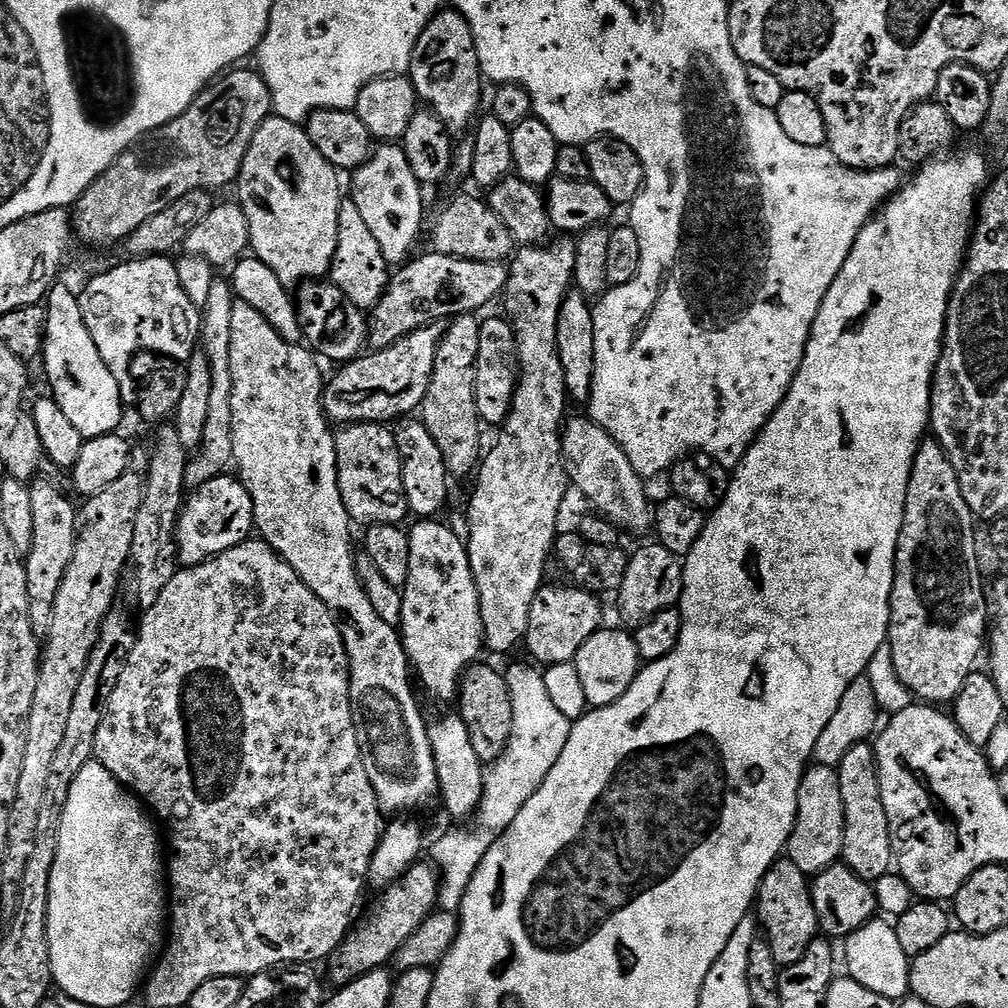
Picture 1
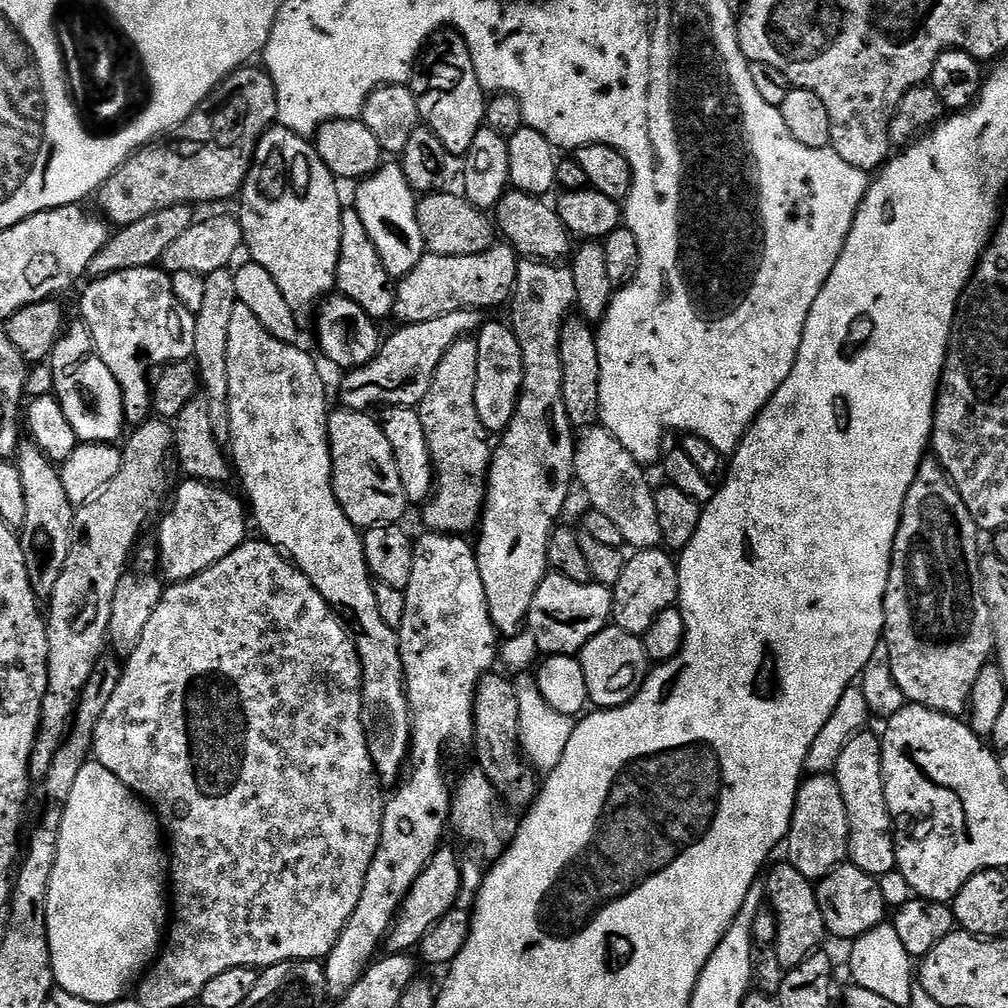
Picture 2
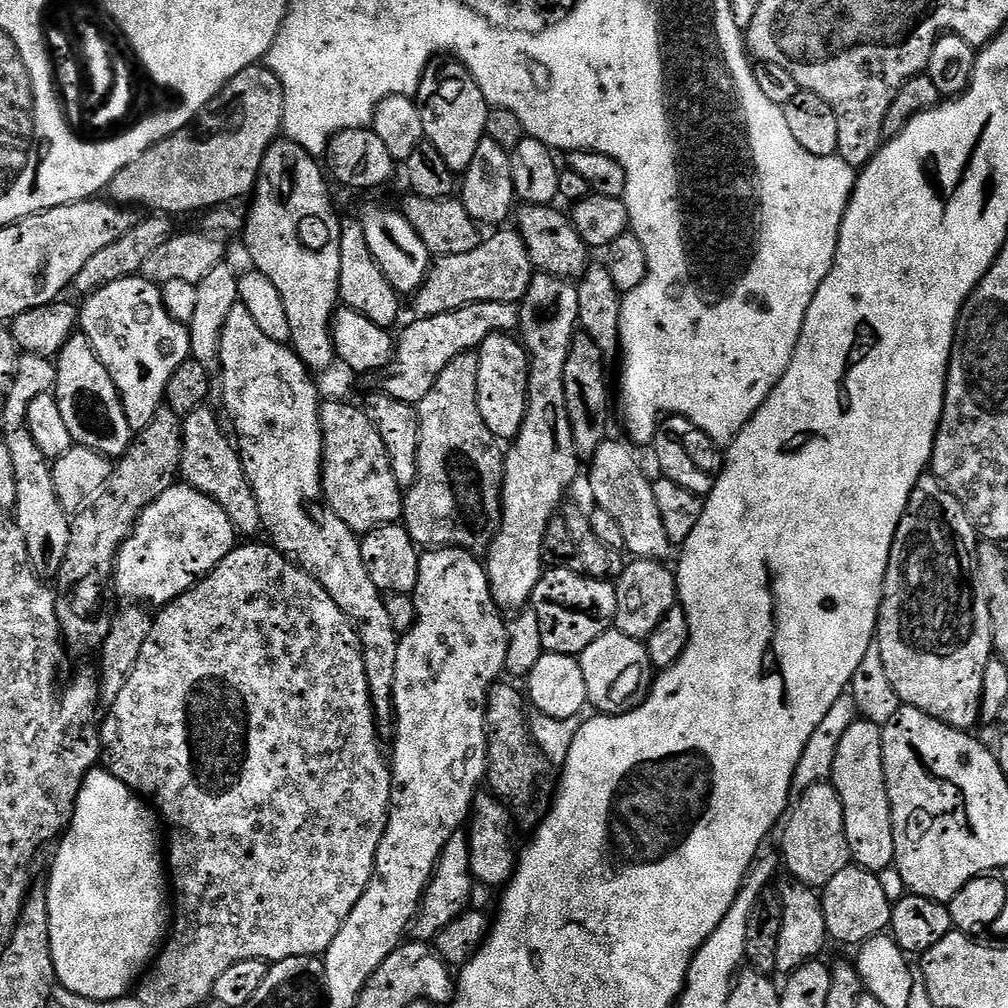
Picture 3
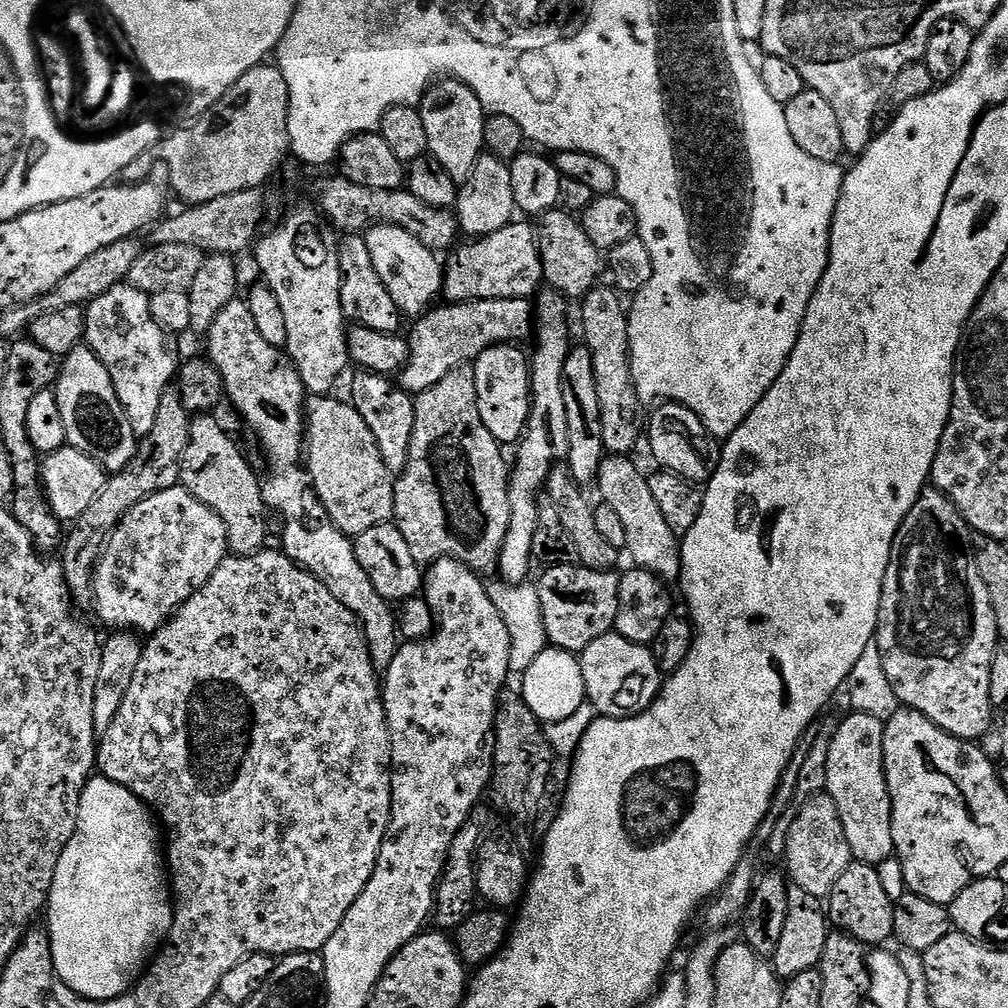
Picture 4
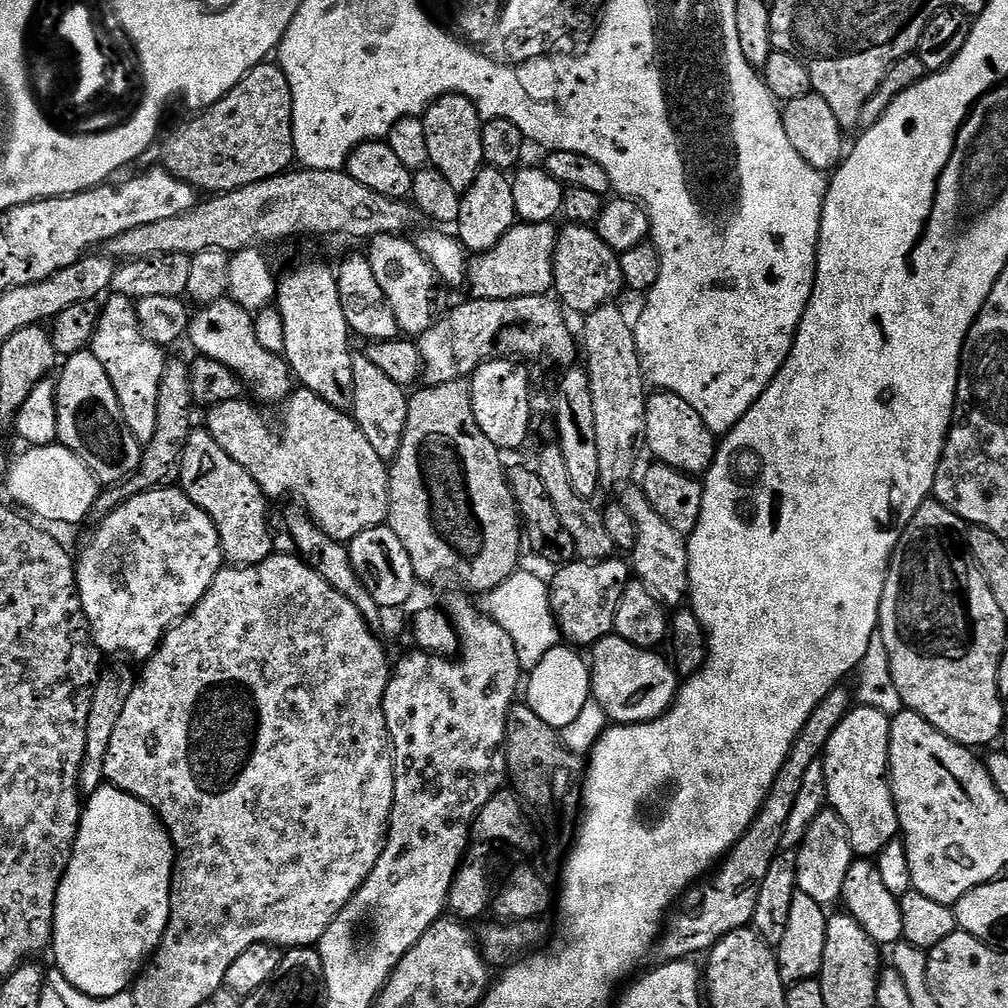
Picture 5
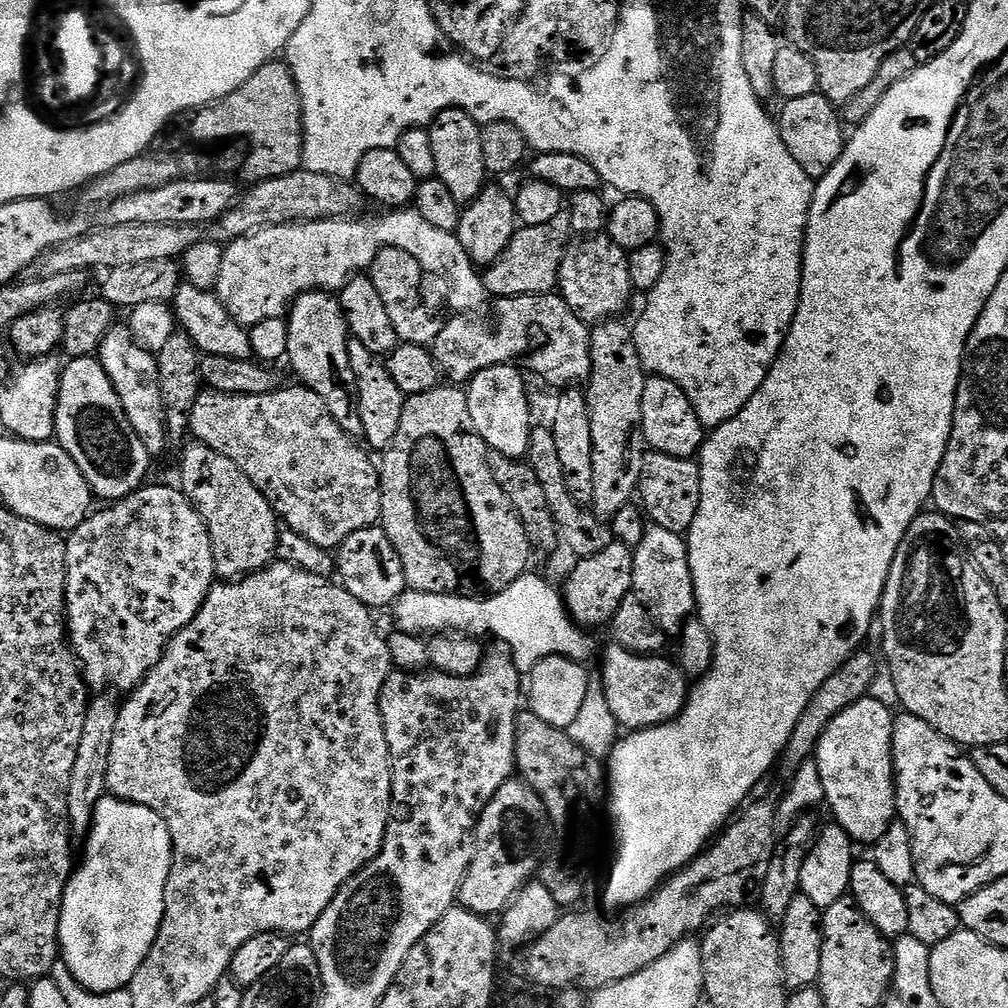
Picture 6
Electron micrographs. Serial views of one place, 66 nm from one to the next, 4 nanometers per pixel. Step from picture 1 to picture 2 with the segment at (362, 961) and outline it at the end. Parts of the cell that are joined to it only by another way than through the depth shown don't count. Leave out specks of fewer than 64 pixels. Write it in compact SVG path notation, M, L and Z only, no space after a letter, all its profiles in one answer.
M447 846L436 849L432 860L418 874L414 886L404 896L404 903L386 937L386 948L392 954L408 954L419 949L422 938L430 934L433 926L446 915L450 909L457 907L460 899L460 881L462 879L462 860L459 860Z

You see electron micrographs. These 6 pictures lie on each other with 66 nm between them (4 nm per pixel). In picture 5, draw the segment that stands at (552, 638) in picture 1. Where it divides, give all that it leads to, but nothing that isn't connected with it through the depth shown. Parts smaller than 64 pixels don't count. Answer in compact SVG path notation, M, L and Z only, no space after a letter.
M579 558L555 569L550 576L548 597L552 613L560 627L561 637L569 645L591 646L603 636L609 635L616 626L618 602L630 582L630 564L627 559L613 558L589 562Z

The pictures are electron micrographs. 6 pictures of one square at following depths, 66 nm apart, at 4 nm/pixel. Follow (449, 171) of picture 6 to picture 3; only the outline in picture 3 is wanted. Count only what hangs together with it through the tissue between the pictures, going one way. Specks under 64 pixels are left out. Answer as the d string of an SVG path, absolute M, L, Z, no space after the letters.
M455 58L429 60L414 99L418 114L422 114L424 140L442 154L446 166L450 166L454 174L464 173L474 158L474 150L478 150L478 142L486 138L486 118L490 111L470 70Z

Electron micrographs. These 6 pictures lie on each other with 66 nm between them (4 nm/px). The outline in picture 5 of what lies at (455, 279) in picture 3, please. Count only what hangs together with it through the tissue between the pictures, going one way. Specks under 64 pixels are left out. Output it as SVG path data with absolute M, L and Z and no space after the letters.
M517 222L509 232L490 250L473 255L468 260L466 288L469 288L473 300L505 300L506 298L526 298L527 296L546 296L553 291L552 274L556 237L558 228L555 223L525 224Z

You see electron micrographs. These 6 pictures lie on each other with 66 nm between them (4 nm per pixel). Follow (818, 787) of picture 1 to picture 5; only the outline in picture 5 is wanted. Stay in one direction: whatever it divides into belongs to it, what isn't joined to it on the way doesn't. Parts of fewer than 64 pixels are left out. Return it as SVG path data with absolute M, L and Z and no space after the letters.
M826 808L809 825L798 846L796 852L797 889L819 904L830 906L833 901L840 900L842 885L853 859L854 853L846 824L835 811Z

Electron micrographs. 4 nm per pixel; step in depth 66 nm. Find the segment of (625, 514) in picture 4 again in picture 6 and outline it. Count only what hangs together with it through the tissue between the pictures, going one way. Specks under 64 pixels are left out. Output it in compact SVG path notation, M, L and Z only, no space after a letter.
M652 524L642 538L642 546L632 553L634 558L633 589L652 609L652 617L658 626L669 634L679 633L693 613L696 612L694 578L690 574L688 546L679 532L671 532L662 526Z

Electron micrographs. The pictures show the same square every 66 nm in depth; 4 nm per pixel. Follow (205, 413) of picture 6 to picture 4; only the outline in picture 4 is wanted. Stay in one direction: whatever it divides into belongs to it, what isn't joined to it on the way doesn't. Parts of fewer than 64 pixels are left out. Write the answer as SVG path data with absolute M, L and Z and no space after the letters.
M309 395L306 400L306 431L304 447L306 449L306 471L312 481L312 489L322 506L328 512L328 517L350 538L366 534L379 524L387 524L393 519L394 483L393 473L386 470L386 462L382 462L382 454L378 454L378 442L374 442L374 434L370 434L370 426L354 410L347 399L332 400L323 396Z

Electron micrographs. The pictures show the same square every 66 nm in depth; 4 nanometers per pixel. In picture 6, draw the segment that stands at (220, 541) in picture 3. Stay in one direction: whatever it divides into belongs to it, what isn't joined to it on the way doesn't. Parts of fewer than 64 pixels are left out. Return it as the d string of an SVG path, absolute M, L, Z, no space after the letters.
M151 484L131 492L124 500L101 507L101 512L93 511L66 536L68 638L84 673L84 682L96 694L109 690L131 694L158 666L173 636L198 614L217 579L214 546L196 507L179 487Z

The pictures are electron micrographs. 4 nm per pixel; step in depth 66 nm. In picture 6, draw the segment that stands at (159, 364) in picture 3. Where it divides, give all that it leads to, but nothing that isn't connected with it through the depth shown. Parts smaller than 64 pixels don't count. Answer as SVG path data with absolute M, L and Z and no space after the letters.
M113 326L102 342L98 359L122 402L122 410L130 426L134 426L134 434L142 438L142 446L146 446L149 456L159 458L164 452L164 447L169 447L170 441L168 430L164 426L164 407L155 355L136 343L132 331L127 326Z

